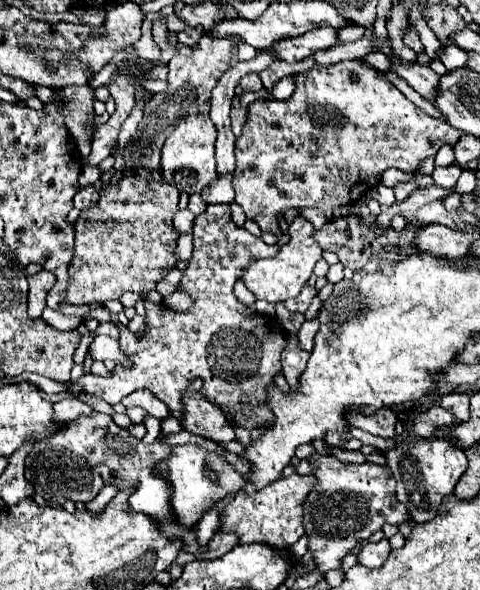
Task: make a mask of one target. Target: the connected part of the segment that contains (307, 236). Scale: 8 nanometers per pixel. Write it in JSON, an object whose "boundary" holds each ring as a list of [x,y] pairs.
{"boundary":[[[294,217],[294,221],[288,227],[288,235],[290,235],[290,241],[280,249],[276,257],[254,261],[254,265],[248,265],[246,273],[242,273],[240,279],[244,281],[248,291],[254,293],[256,299],[264,299],[268,303],[294,299],[310,279],[314,265],[322,259],[322,249],[312,237],[314,227],[310,221],[306,221],[304,217]]]}

